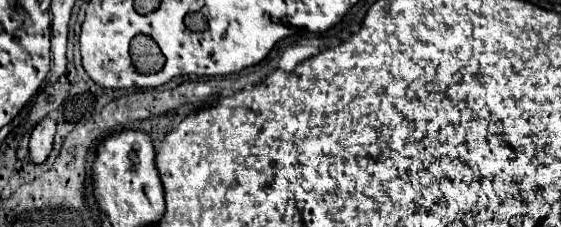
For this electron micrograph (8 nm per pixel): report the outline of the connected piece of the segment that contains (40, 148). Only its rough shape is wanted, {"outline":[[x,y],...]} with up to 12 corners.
{"outline":[[43,117],[29,141],[29,157],[43,163],[51,153],[55,119]]}

